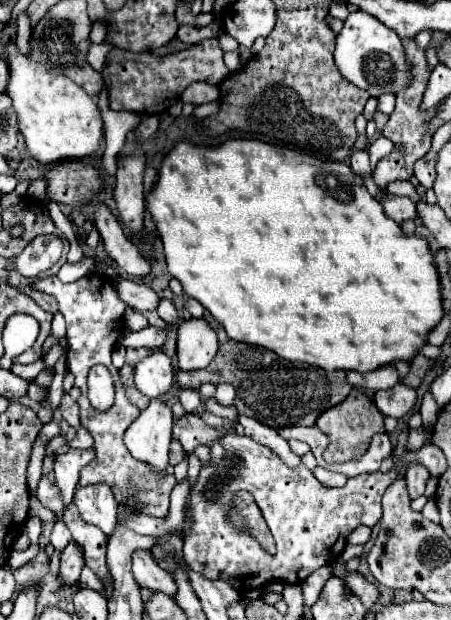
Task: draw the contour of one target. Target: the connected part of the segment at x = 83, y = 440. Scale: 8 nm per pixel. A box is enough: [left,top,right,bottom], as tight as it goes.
[70,424,94,448]

